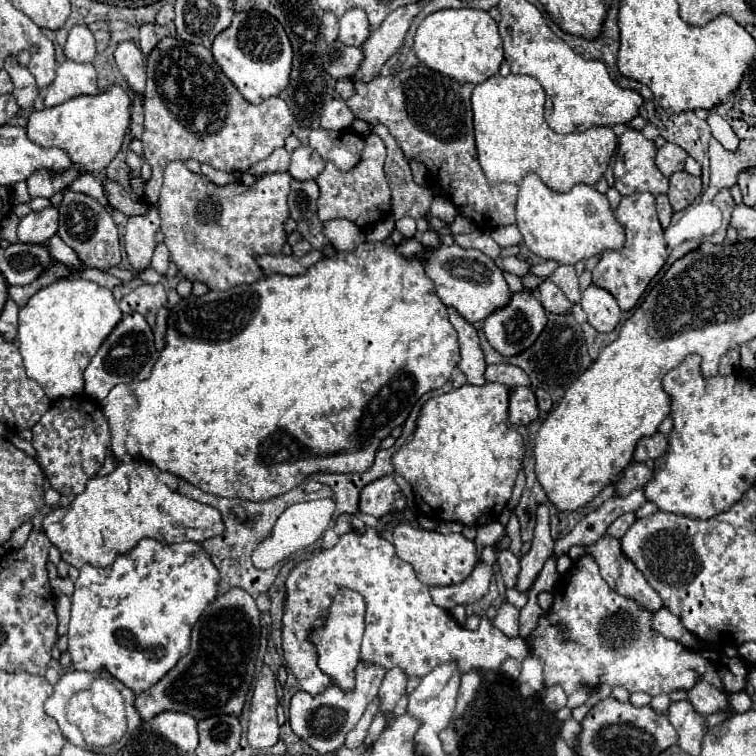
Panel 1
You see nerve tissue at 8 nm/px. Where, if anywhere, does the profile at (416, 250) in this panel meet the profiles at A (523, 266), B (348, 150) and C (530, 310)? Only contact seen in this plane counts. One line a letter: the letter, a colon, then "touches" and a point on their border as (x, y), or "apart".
A: touches (501, 266)
B: apart
C: touches (496, 310)

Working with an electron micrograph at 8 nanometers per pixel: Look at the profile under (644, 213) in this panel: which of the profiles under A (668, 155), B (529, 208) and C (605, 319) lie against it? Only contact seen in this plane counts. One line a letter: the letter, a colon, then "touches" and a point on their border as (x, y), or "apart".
A: apart
B: touches (623, 233)
C: touches (610, 294)

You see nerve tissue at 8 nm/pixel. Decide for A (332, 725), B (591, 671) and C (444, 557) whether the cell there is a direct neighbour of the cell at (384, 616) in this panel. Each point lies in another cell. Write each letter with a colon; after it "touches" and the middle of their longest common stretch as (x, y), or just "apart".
A: touches (315, 694)
B: touches (528, 646)
C: touches (407, 562)

